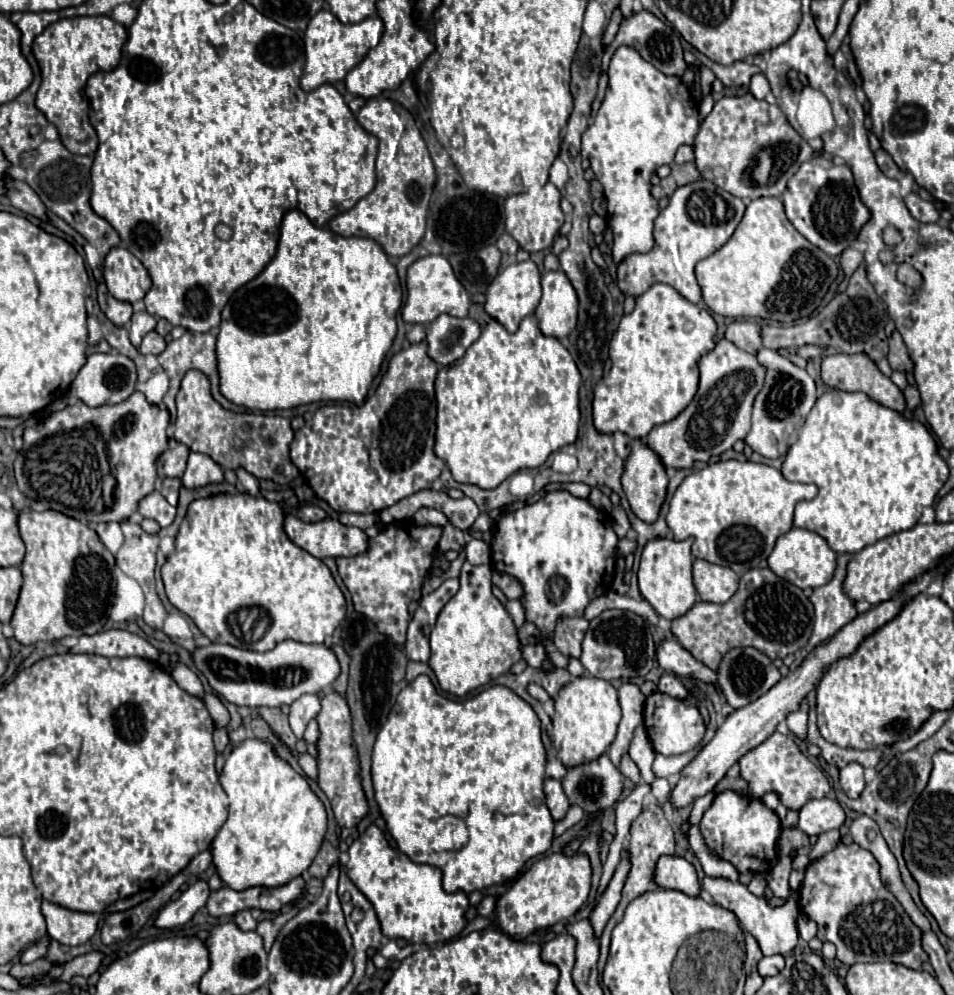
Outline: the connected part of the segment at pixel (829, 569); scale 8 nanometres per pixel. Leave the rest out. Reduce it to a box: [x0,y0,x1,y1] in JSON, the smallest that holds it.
[768,528,836,588]

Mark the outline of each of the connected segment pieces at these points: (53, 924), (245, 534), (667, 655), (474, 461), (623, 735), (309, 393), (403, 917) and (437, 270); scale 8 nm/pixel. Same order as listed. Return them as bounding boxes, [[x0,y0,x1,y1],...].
[[42,902,100,946],[162,492,346,652],[656,640,716,682],[434,316,580,488],[608,684,646,766],[218,210,402,412],[346,824,468,946],[402,254,470,324]]

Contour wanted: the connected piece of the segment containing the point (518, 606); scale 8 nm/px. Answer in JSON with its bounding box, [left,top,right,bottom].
[506,600,526,628]

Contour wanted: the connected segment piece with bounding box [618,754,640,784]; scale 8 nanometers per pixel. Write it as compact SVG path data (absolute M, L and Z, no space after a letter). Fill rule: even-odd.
M624 754L622 756L622 760L620 760L620 772L626 776L626 778L630 778L634 784L638 784L640 782L640 770L638 770L638 766L634 764L634 760L628 756L628 754Z

